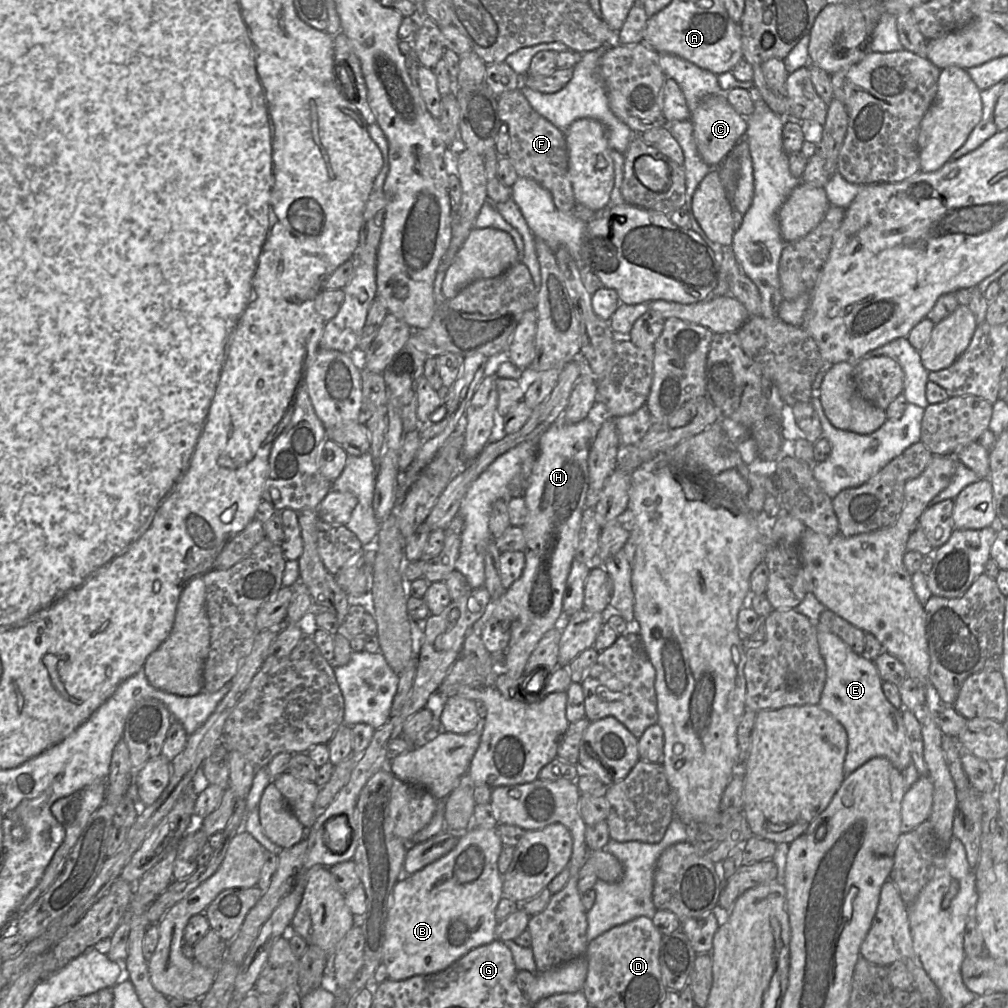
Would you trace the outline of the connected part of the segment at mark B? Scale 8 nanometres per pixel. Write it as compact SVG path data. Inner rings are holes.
M470 827L446 855L397 881L389 898L382 956L389 979L399 981L443 971L472 949L497 939L496 909L503 897L503 876L498 870L502 848L497 828Z

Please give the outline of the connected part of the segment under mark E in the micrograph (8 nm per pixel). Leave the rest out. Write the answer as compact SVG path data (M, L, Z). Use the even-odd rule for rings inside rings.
M817 625L819 651L826 666L826 682L819 707L831 714L845 728L848 736L844 778L875 757L888 759L900 771L912 763L910 741L903 723L902 709L895 708L884 695L874 662L858 655L837 635Z

